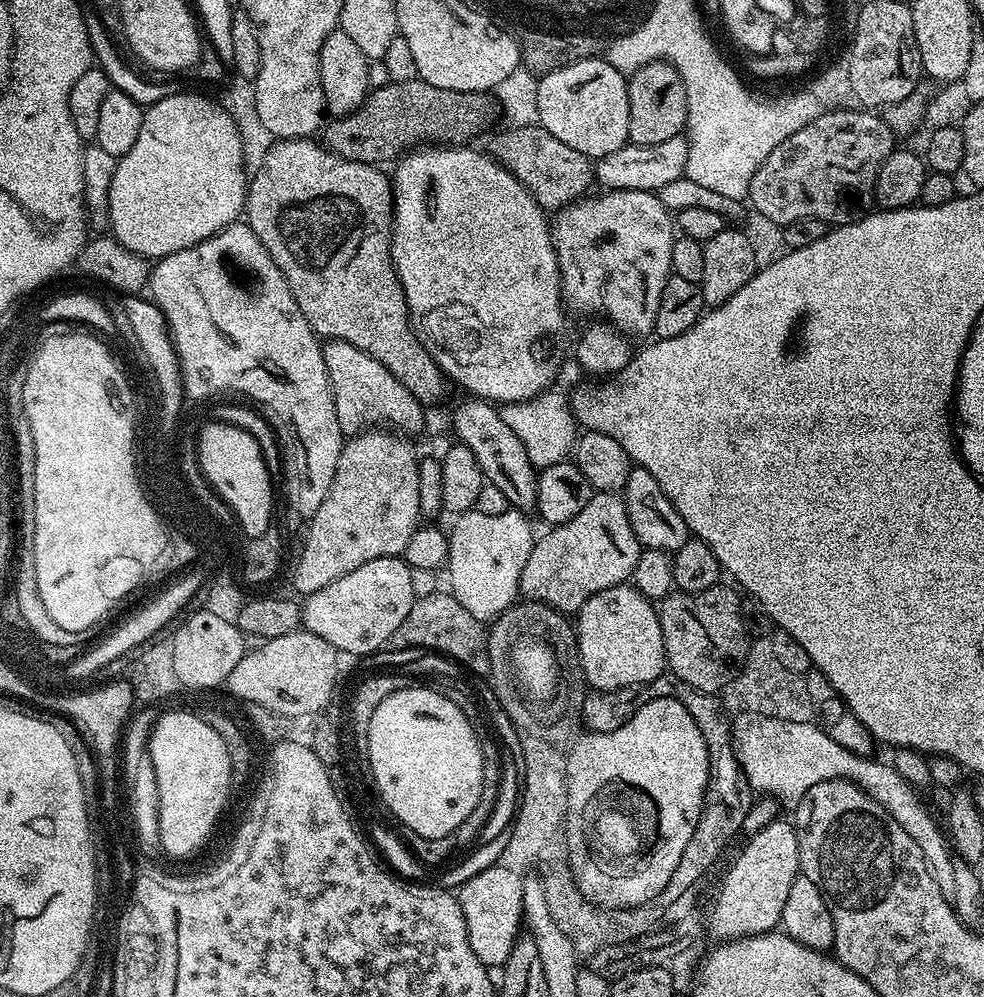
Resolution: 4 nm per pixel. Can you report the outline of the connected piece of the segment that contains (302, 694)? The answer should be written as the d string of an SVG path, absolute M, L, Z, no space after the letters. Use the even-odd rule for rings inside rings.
M307 630L282 634L268 640L266 646L258 650L245 651L238 666L234 666L231 695L244 700L248 706L258 700L260 705L268 704L269 707L280 709L285 718L304 716L313 708L326 704L328 689L338 676L336 659L336 648L330 646L326 638L318 638L318 634Z

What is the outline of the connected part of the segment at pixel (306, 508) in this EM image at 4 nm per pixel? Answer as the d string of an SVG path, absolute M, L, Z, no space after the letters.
M237 222L229 224L221 232L214 233L210 238L206 238L194 246L183 248L169 256L159 257L150 268L150 299L162 310L168 323L172 342L176 345L176 358L180 362L180 378L185 393L195 393L200 399L207 401L215 392L241 392L242 395L257 400L261 404L261 406L259 405L261 409L269 408L272 411L271 419L275 421L274 427L286 461L288 500L296 507L298 515L310 518L318 510L318 506L322 506L322 502L330 490L330 482L334 482L334 470L338 470L338 458L344 449L346 437L338 426L338 414L334 410L332 387L326 374L321 337L316 335L310 322L306 322L306 314L302 314L302 310L298 310L298 302L294 302L294 294L290 294L290 286L286 286L286 278L282 274L282 270L278 270L274 258L270 258L270 254L266 254L266 246L262 246L262 242L258 242L258 234L254 234L254 230L250 230L247 223Z

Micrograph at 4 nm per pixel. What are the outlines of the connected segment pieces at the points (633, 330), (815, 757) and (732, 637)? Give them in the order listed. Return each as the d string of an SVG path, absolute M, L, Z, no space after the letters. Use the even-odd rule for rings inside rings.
M608 190L604 196L585 195L583 198L573 201L572 204L565 205L555 213L554 219L551 221L552 229L552 245L556 251L558 258L558 266L560 267L560 287L562 289L562 299L566 305L567 311L572 312L601 312L603 319L612 327L617 328L628 338L634 336L653 335L656 327L656 315L658 314L658 302L662 302L662 286L666 286L669 276L672 275L672 267L670 266L670 250L672 249L672 241L674 239L674 220L670 215L670 211L666 205L662 203L659 195L655 192L643 192L642 190Z
M744 716L740 724L732 724L732 745L736 748L736 757L740 763L740 770L744 773L747 787L753 793L754 791L760 792L756 794L763 794L781 805L795 806L804 797L806 790L810 790L810 786L818 786L818 782L849 780L851 784L859 786L867 796L874 798L874 802L878 802L878 806L882 806L882 810L886 810L886 814L890 814L890 818L894 818L894 822L898 822L898 826L902 826L902 830L906 830L906 834L910 834L910 838L914 838L914 842L918 842L928 868L932 872L934 882L938 882L938 890L942 890L944 896L952 897L954 894L954 868L952 866L954 854L950 849L949 841L941 825L940 828L936 825L935 820L928 814L927 806L920 801L921 793L909 785L907 780L898 774L898 770L892 768L891 763L884 761L883 764L882 761L872 756L854 754L846 750L846 746L838 746L838 742L834 742L834 738L827 736L819 727L800 728L800 722L776 724L776 720L756 720L752 716Z
M717 586L701 592L673 590L658 604L664 659L667 667L670 669L671 675L694 686L700 692L719 693L740 671L748 654L750 637L748 629L745 627L745 613L740 613L740 600L736 597L737 589L724 587Z

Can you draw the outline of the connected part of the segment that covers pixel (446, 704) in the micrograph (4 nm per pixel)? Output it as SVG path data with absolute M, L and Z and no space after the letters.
M417 686L412 689L398 690L397 693L390 694L388 698L379 703L378 708L374 710L373 718L370 719L369 730L369 762L374 774L376 788L380 792L380 797L386 801L391 815L398 818L401 825L411 828L415 834L420 834L422 838L442 838L443 835L450 835L457 831L464 823L470 820L476 807L478 798L482 794L482 782L484 781L484 759L480 749L481 737L476 737L473 721L463 716L462 710L450 702L449 698L444 698L442 694L435 691L432 686Z

